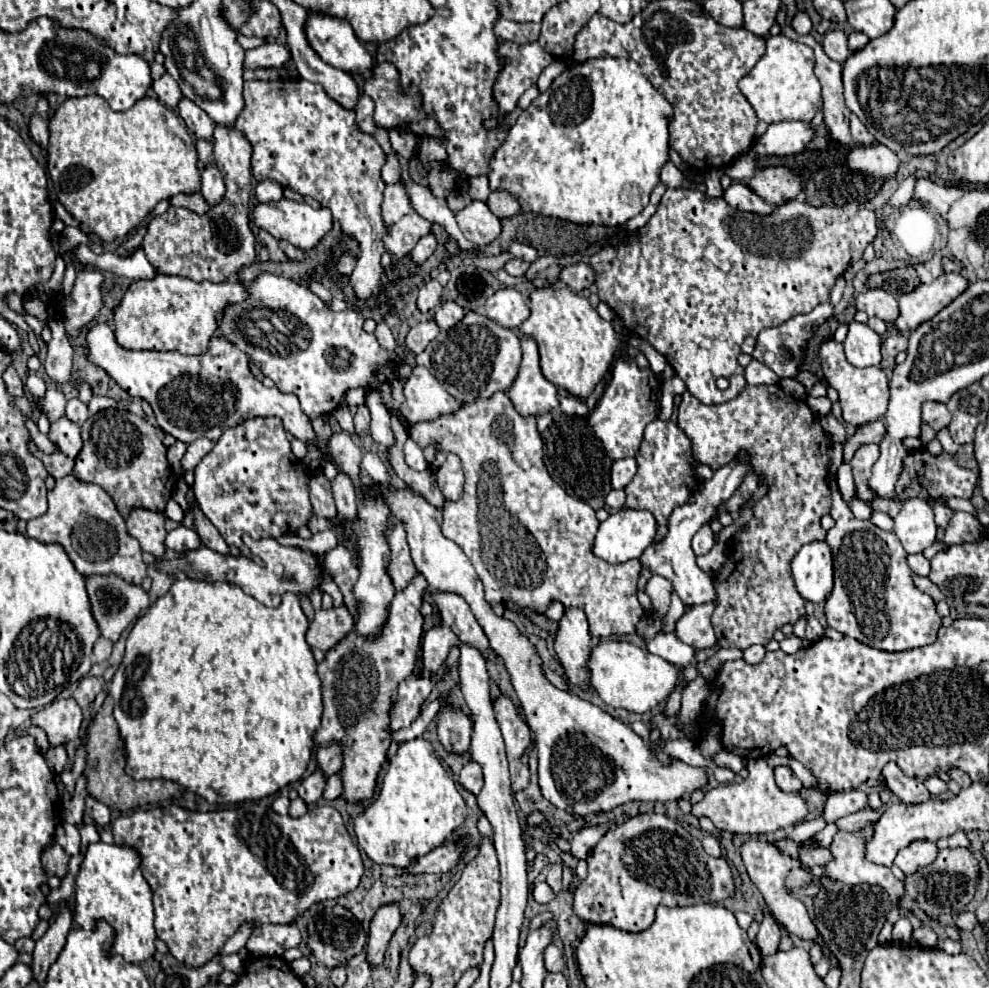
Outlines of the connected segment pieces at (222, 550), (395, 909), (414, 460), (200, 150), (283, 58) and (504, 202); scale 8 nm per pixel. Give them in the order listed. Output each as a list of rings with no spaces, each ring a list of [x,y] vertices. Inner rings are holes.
[[[193,504],[193,510],[195,510],[195,530],[203,542],[203,546],[211,548],[213,552],[219,552],[219,554],[229,554],[229,546],[227,542],[223,540],[223,536],[215,530],[215,526],[211,526],[211,522],[207,522],[207,518],[203,518],[203,514],[199,514],[199,506]]]
[[[389,904],[377,910],[377,914],[371,920],[371,932],[367,940],[367,964],[369,966],[383,964],[385,950],[399,924],[401,924],[401,912],[397,904]]]
[[[407,440],[405,446],[403,446],[403,454],[405,454],[407,466],[411,466],[413,470],[427,470],[427,462],[423,458],[423,450],[419,450],[419,446],[415,446],[415,442]]]
[[[197,140],[197,156],[198,166],[200,169],[204,169],[204,166],[213,161],[213,146],[209,142]]]
[[[277,42],[263,44],[259,48],[245,52],[245,68],[257,70],[257,68],[281,68],[291,58],[291,52],[287,46],[281,46]]]
[[[495,190],[491,192],[489,200],[487,200],[487,206],[491,208],[491,212],[499,218],[509,218],[509,216],[515,216],[519,214],[519,206],[515,202],[515,198],[511,198],[507,192],[503,190]]]

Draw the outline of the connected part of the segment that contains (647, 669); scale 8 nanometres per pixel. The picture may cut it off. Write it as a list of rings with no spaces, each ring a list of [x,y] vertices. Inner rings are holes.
[[[601,640],[597,646],[593,646],[587,660],[587,674],[589,686],[605,704],[637,714],[643,714],[665,700],[679,680],[679,670],[673,664],[625,640]]]

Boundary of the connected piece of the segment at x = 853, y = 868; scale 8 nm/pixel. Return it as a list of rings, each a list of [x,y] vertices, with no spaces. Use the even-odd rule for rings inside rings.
[[[865,826],[857,832],[839,832],[831,844],[835,860],[825,866],[825,872],[845,884],[881,886],[891,896],[899,898],[903,894],[901,880],[897,880],[887,866],[865,860],[863,842],[867,842],[867,838],[871,838],[871,826]]]

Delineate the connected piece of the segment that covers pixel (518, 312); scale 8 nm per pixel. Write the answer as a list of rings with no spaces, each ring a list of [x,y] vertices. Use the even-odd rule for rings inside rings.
[[[503,288],[485,302],[485,314],[505,328],[519,328],[531,312],[527,298],[519,290]]]

